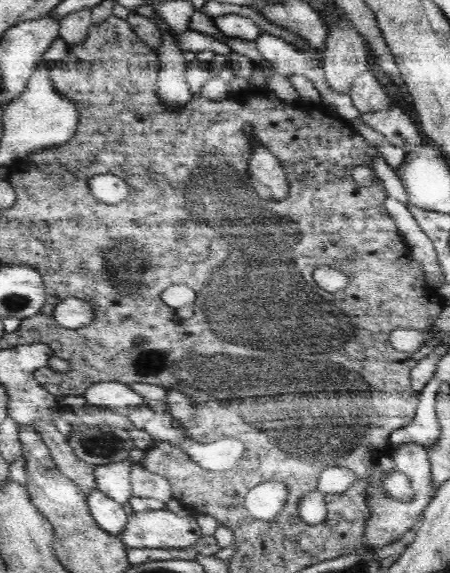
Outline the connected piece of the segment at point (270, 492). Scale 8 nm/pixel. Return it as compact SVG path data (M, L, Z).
M267 479L247 492L244 503L255 518L266 521L278 516L286 503L287 495L284 482L279 482L278 479Z

